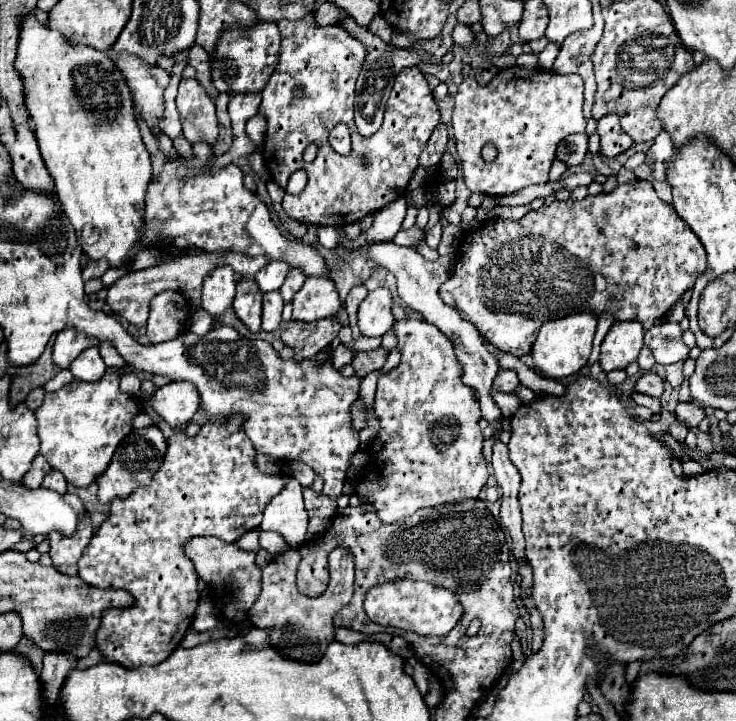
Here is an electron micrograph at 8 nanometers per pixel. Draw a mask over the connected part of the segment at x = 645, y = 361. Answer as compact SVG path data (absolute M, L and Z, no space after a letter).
M642 347L640 355L638 355L638 365L640 365L640 369L642 369L642 371L650 371L650 369L656 365L654 355L652 355L650 347Z

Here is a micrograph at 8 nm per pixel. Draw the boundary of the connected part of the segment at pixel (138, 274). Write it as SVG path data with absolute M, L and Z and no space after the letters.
M200 253L200 255L184 255L180 259L174 261L164 261L160 265L142 269L142 271L132 271L126 273L122 279L118 279L110 289L108 289L108 305L114 309L118 315L126 317L132 325L136 325L138 329L146 325L148 321L148 313L150 313L150 301L154 295L158 295L160 291L166 289L174 289L180 291L184 297L188 297L190 301L194 301L194 305L200 305L200 293L202 293L202 281L204 277L218 265L218 259L222 257L222 253L218 255L210 255L210 253Z

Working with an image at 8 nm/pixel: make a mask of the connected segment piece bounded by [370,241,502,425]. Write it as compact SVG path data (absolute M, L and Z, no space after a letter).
M392 241L390 243L372 243L370 247L370 259L378 265L382 265L384 269L392 271L398 279L398 295L400 299L404 301L406 307L410 307L412 311L420 313L428 323L436 325L454 345L454 353L456 353L456 359L458 363L462 365L462 383L476 389L480 393L480 409L482 409L482 417L490 423L490 425L496 425L500 421L500 415L502 411L498 409L498 405L492 401L490 397L490 389L492 389L492 381L494 381L494 375L498 373L500 365L498 365L498 359L496 355L488 353L488 349L484 347L482 343L482 337L478 335L476 327L468 321L464 321L458 311L454 311L454 307L446 305L440 295L438 295L438 289L440 285L450 277L450 265L454 261L452 255L446 255L446 257L438 257L436 261L428 261L424 259L420 253L416 253L412 247L398 247L394 245Z

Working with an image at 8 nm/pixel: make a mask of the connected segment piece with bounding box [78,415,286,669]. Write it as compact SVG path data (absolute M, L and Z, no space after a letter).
M234 415L234 417L228 417L226 421L222 423L216 423L216 421L208 421L202 425L200 433L196 437L188 437L186 433L176 433L168 439L168 449L166 449L166 455L164 455L164 461L162 461L162 467L152 475L152 483L146 485L146 487L138 487L136 491L132 491L132 495L128 497L118 497L114 499L114 503L110 505L110 515L104 519L104 523L100 525L100 529L94 533L90 545L86 547L86 551L82 551L82 557L78 561L78 577L82 577L86 583L90 583L92 587L98 587L98 589L108 589L108 587L114 587L114 589L126 589L132 597L134 597L134 603L130 607L120 607L120 609L104 609L102 611L102 623L100 623L100 629L96 633L96 647L100 649L102 653L102 661L106 663L118 663L122 667L140 667L140 665L158 665L162 663L164 659L170 657L170 653L180 645L182 637L186 635L188 627L192 625L192 619L194 619L194 611L198 607L198 575L196 575L196 569L192 565L192 561L186 557L184 553L184 543L192 537L198 537L198 535L212 535L212 537L218 537L226 543L234 543L236 539L240 539L244 533L260 527L260 521L262 521L262 511L264 507L270 503L270 499L274 495L278 495L284 487L286 487L286 477L282 477L280 473L262 473L258 467L256 467L256 449L252 445L252 441L246 437L244 433L244 421L246 421L246 415Z

